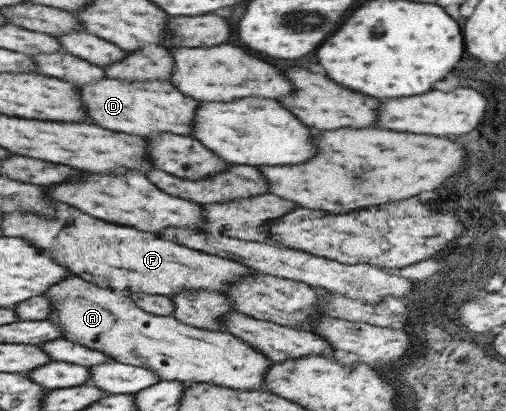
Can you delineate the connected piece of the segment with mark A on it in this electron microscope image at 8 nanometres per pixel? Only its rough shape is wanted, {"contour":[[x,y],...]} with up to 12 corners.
{"contour":[[74,274],[42,297],[62,339],[162,380],[262,389],[228,332],[152,315]]}

